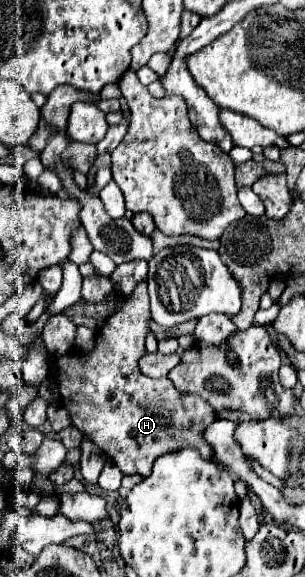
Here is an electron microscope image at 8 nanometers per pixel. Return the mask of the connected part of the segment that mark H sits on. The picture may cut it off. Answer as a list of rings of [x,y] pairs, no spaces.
[[[141,281],[123,307],[97,331],[97,345],[91,353],[63,355],[49,371],[57,379],[73,425],[81,433],[87,433],[123,475],[141,473],[143,477],[151,473],[153,461],[169,451],[193,447],[205,459],[211,459],[203,431],[215,417],[207,401],[201,401],[193,393],[179,393],[169,377],[151,379],[139,371],[137,361],[145,351],[147,331],[149,295],[147,283]]]

